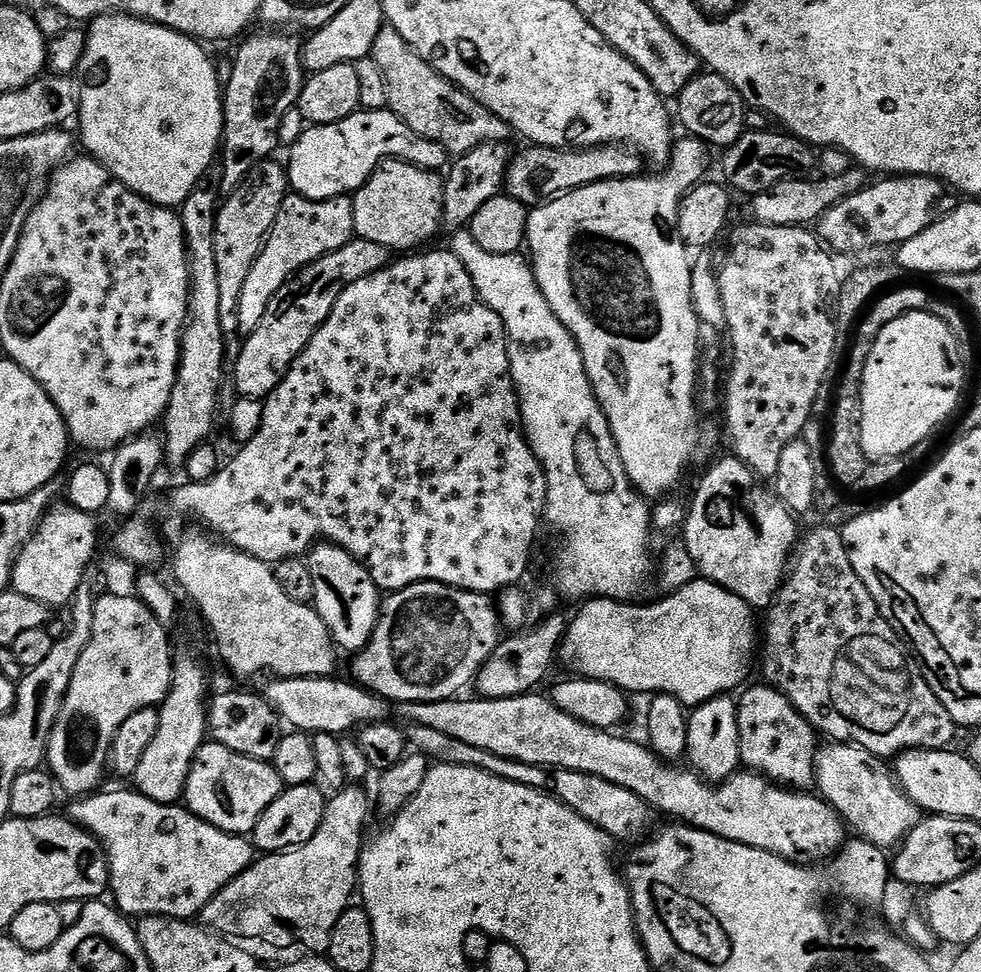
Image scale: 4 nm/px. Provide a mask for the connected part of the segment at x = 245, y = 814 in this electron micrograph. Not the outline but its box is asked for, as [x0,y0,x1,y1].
[183,742,282,834]

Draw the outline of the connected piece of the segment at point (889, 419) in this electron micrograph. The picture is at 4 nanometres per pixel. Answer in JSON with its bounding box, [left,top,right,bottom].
[860,312,964,461]

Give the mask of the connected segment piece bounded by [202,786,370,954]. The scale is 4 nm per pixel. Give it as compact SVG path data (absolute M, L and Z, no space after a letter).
M345 786L337 791L331 799L325 803L324 817L322 818L322 826L318 826L318 834L314 834L314 838L310 838L310 842L306 842L297 848L290 848L286 852L274 852L264 854L253 862L246 871L238 874L238 878L231 880L228 885L223 888L214 899L204 907L202 913L203 927L225 937L231 938L236 942L248 942L244 940L257 940L260 944L269 944L272 948L301 948L299 951L304 954L324 954L327 953L330 946L330 934L334 934L334 926L338 922L338 918L342 918L342 914L353 903L354 897L358 892L358 873L360 870L360 853L366 847L366 836L364 840L364 827L368 824L368 800L370 804L370 796L363 792L360 786Z

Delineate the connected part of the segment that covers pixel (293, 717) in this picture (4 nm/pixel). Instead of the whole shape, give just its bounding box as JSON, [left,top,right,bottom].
[262,676,393,738]

